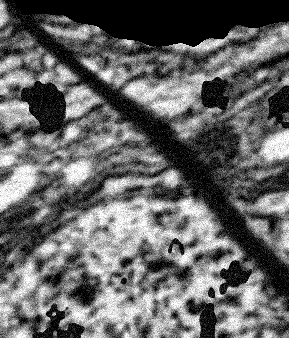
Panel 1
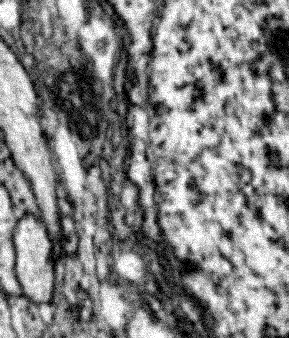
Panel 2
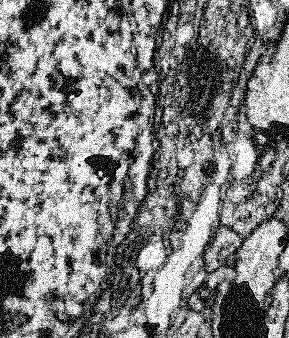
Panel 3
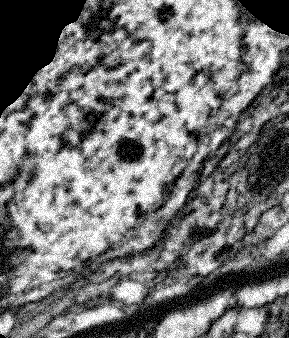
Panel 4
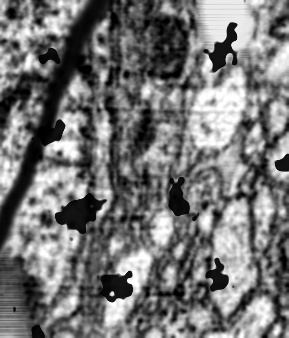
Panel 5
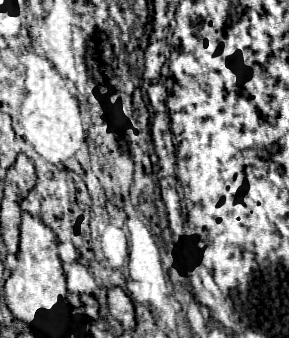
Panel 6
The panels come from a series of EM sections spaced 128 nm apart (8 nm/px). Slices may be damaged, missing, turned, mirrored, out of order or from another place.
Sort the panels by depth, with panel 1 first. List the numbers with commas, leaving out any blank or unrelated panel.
1, 2, 3, 4, 5, 6

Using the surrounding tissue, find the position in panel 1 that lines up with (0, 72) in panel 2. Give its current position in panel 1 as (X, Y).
(248, 63)

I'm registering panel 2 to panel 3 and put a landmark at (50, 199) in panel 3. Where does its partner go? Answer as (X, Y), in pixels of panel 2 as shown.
(236, 209)

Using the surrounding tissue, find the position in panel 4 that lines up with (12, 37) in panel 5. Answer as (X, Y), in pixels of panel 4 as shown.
(129, 12)

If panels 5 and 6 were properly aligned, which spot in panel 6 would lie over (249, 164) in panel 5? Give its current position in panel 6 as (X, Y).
(20, 184)

